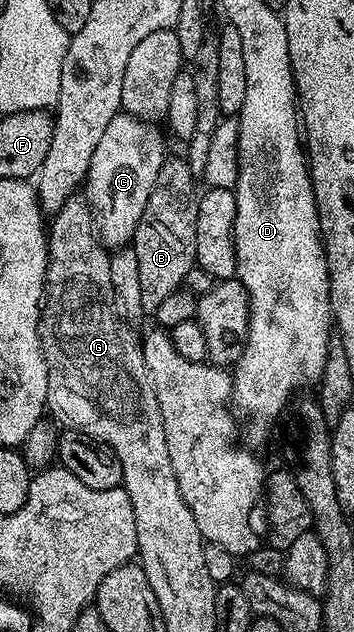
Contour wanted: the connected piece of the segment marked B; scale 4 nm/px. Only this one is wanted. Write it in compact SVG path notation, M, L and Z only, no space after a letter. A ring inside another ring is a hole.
M167 158L161 165L161 173L157 173L157 181L153 185L153 193L149 193L145 213L141 213L141 221L135 230L133 246L137 253L137 269L141 276L141 305L144 312L154 313L172 293L180 290L187 282L189 269L197 265L195 250L197 249L197 209L200 192L195 191L195 183L197 183L197 177L191 172L186 158Z

